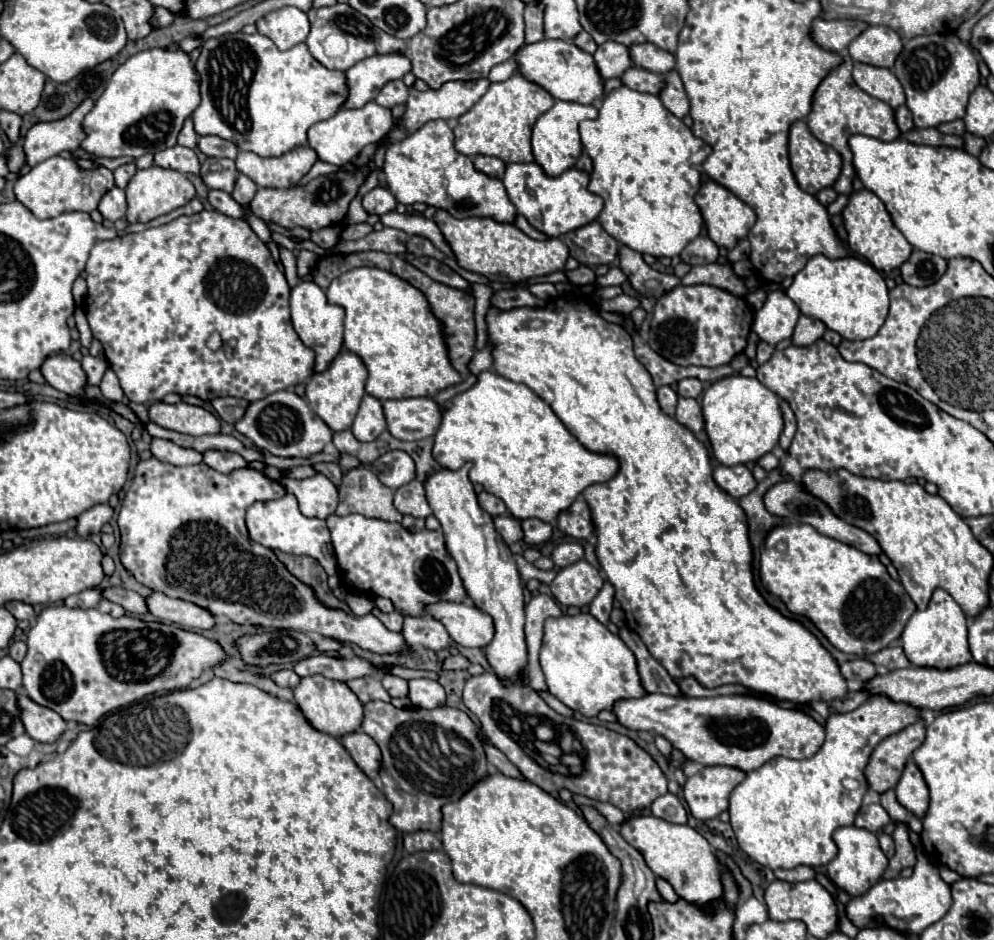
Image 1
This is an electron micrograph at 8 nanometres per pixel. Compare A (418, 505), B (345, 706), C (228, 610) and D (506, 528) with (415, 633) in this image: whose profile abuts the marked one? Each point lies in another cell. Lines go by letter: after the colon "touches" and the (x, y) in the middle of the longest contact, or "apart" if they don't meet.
A: apart
B: apart
C: touches (405, 641)
D: apart

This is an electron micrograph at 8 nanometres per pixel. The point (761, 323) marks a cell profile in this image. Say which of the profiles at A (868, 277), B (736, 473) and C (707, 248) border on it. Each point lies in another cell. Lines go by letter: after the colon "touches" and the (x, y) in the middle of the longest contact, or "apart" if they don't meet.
A: touches (793, 301)
B: apart
C: apart

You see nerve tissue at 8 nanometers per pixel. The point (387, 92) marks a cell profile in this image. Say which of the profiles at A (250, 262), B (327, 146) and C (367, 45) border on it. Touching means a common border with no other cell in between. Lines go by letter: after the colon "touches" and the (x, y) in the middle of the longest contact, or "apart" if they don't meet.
A: apart
B: touches (381, 105)
C: apart

